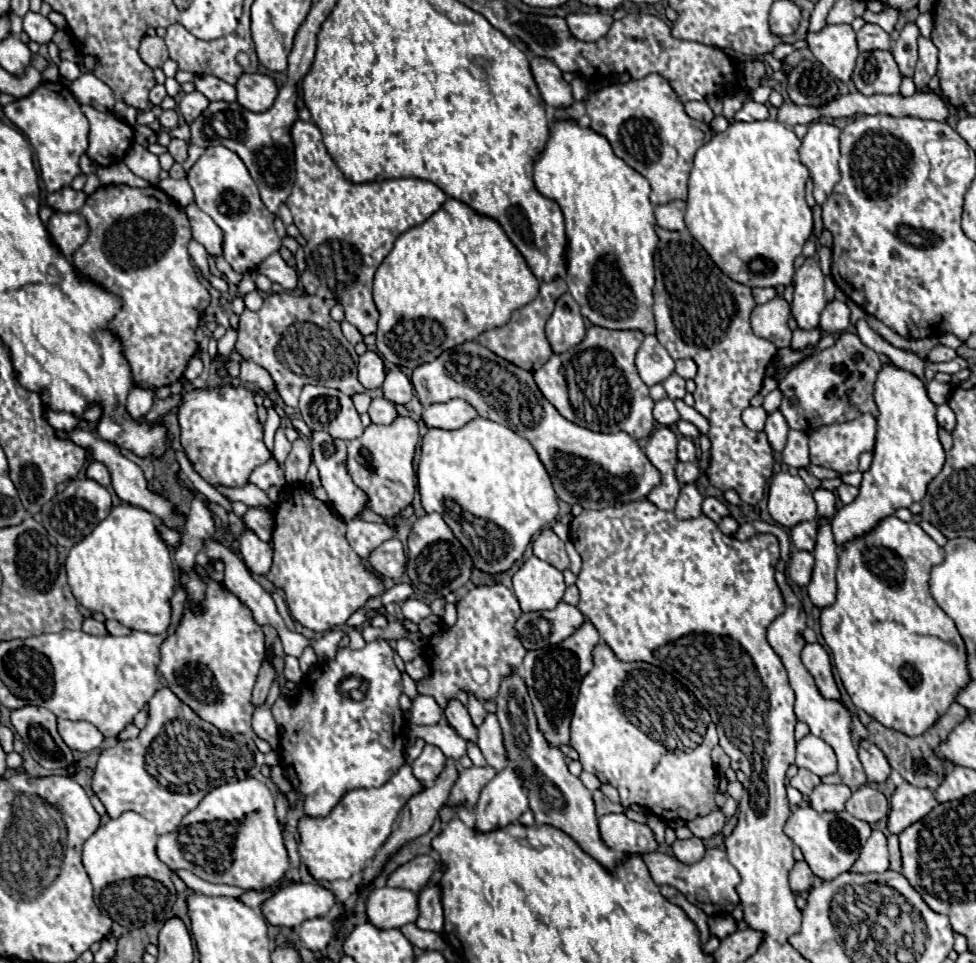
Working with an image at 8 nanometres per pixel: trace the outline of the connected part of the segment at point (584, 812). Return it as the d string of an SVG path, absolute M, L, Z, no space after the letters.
M512 671L510 675L502 677L500 691L494 701L496 701L496 717L500 721L502 735L504 735L506 757L510 765L516 769L516 773L520 775L524 789L528 791L528 801L530 801L530 809L534 813L536 825L550 825L564 831L580 845L584 853L594 857L606 869L614 869L618 859L616 859L616 853L612 853L600 841L592 793L590 789L584 787L584 783L578 777L574 777L568 771L564 753L558 747L552 747L546 741L544 733L540 731L524 677L518 671Z

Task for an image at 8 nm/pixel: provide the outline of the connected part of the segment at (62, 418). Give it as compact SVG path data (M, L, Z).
M48 409L48 413L44 413L44 417L48 417L48 423L58 429L58 431L74 431L78 427L78 419L76 415L72 413L66 413L66 411L52 411Z

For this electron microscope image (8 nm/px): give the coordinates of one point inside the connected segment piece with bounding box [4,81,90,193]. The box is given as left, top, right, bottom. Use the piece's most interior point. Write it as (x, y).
(50, 117)

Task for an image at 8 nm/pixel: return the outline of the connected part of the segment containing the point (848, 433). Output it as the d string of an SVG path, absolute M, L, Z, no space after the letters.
M870 413L860 415L858 419L846 423L822 425L810 433L810 461L814 465L836 471L838 475L846 475L858 471L858 457L864 451L872 451L876 443L876 419Z

